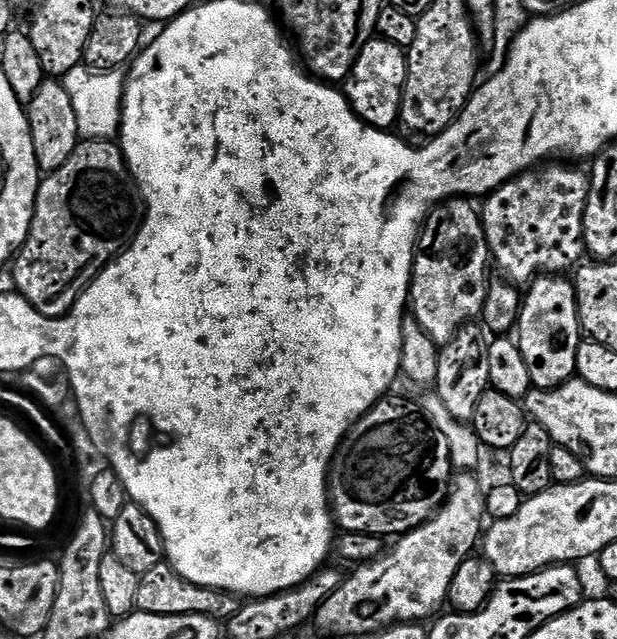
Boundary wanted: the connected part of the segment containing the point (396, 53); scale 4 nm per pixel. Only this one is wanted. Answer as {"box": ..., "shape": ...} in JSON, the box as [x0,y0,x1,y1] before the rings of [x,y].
{"box":[345,37,407,131],"shape":[[[372,37],[366,42],[351,65],[351,71],[345,83],[347,103],[352,112],[367,126],[378,130],[390,131],[391,125],[399,122],[403,89],[407,79],[407,52],[397,44],[385,38]]]}

